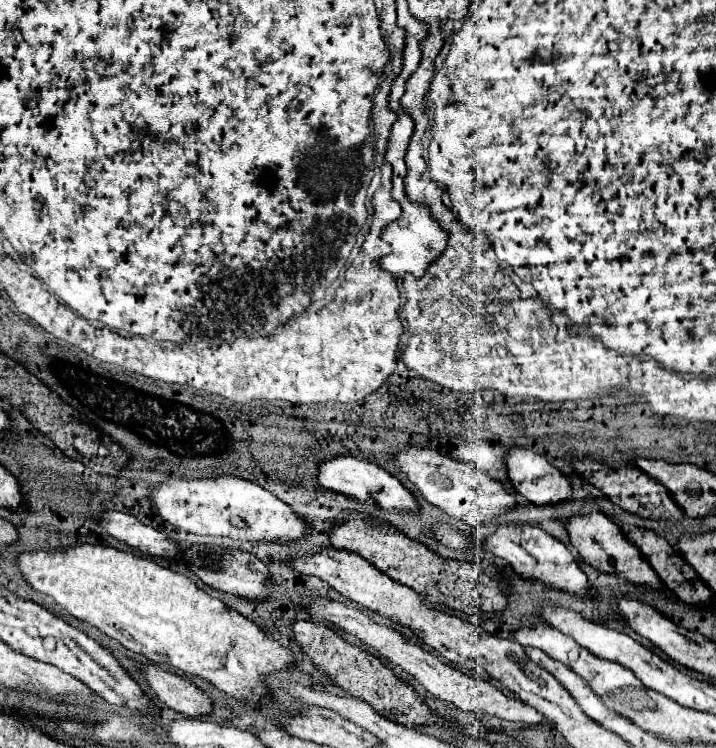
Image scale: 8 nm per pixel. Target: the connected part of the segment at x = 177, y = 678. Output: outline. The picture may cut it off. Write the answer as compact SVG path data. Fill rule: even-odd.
M155 665L143 667L143 673L161 703L187 717L205 717L213 711L213 701L197 685L181 675L169 673Z

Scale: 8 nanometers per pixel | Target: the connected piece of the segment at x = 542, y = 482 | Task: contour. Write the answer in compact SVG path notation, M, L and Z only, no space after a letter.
M511 449L505 463L515 491L533 505L559 505L573 499L567 475L531 449Z

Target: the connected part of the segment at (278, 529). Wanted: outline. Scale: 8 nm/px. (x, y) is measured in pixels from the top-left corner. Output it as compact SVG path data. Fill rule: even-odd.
M169 477L167 483L159 485L151 493L151 501L159 509L163 521L177 529L211 535L231 537L237 541L265 541L265 543L297 543L311 533L311 525L295 513L289 505L277 499L267 489L233 477L219 479L177 479Z

